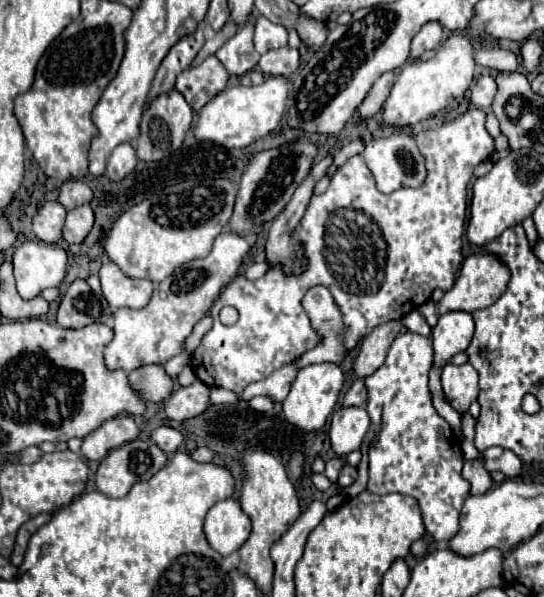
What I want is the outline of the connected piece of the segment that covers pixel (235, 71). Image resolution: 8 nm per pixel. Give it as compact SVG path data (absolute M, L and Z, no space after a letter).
M253 17L245 27L241 27L217 53L215 57L223 63L223 67L229 71L229 75L239 77L251 71L257 61L259 53L253 47Z

